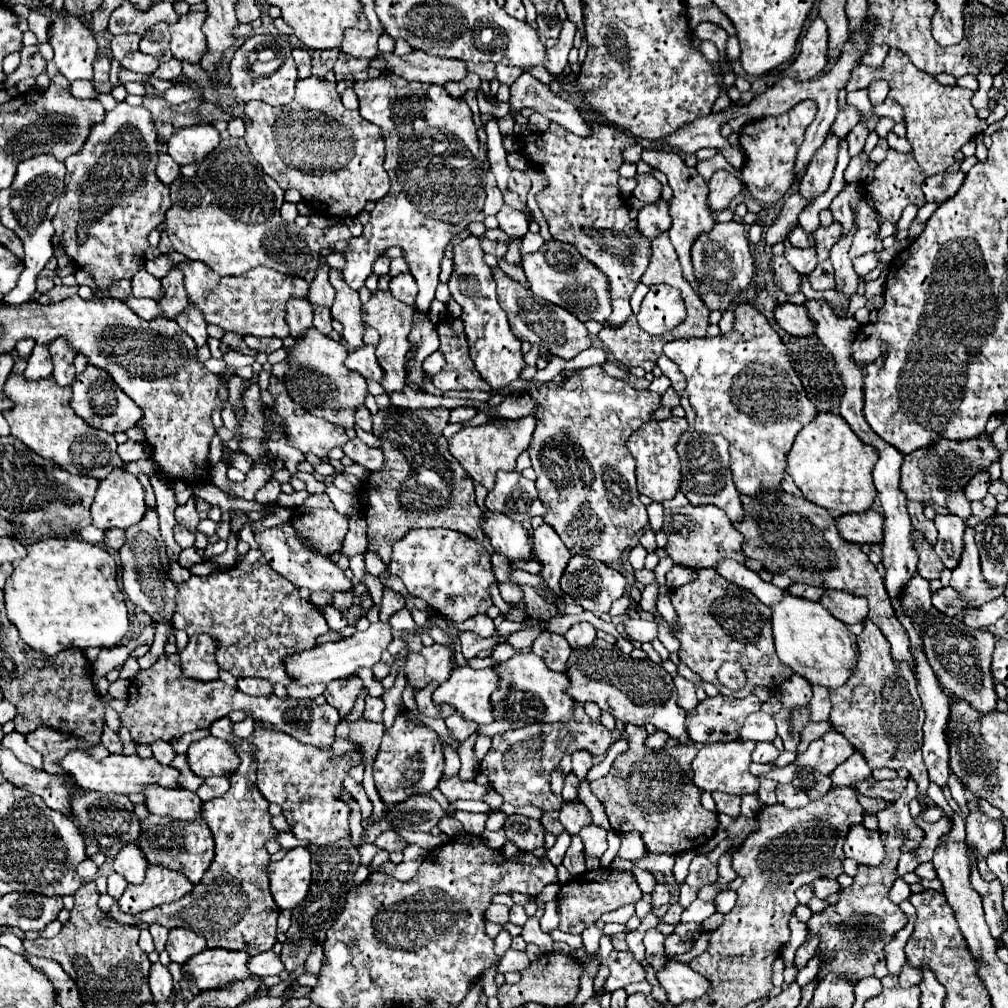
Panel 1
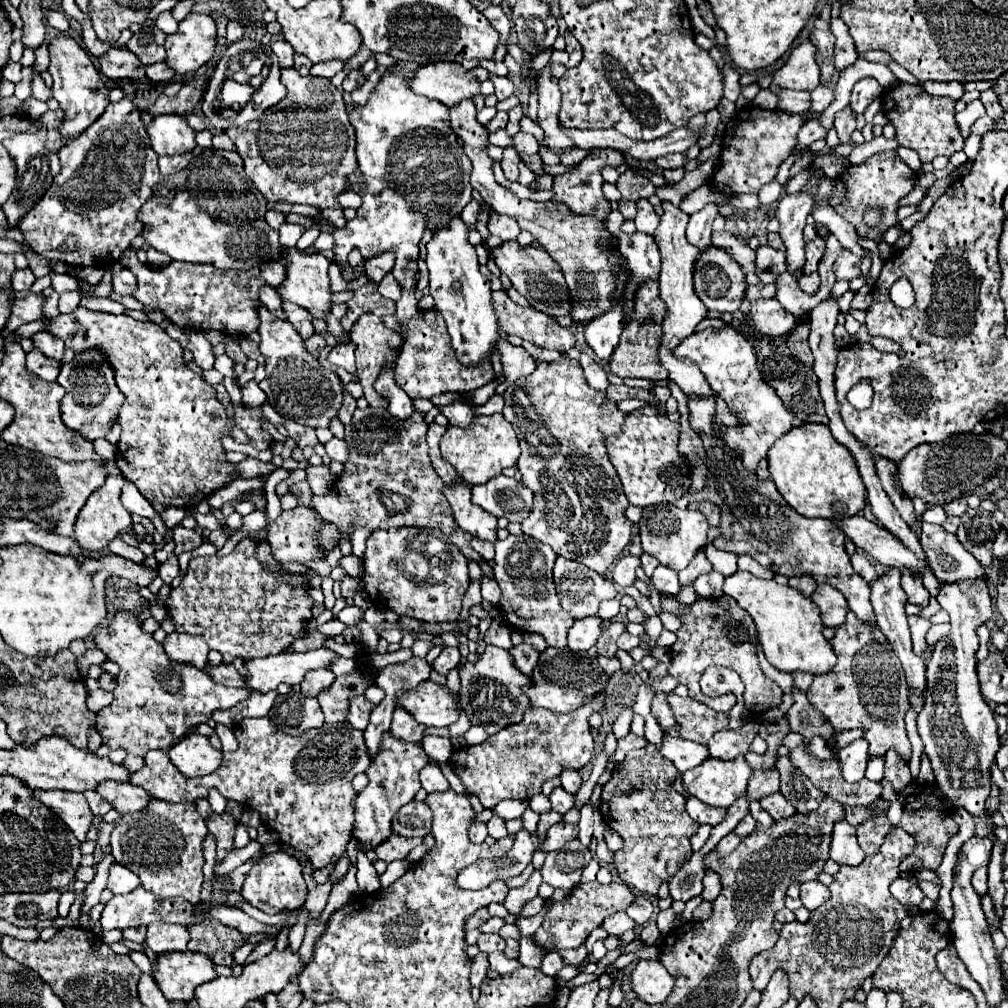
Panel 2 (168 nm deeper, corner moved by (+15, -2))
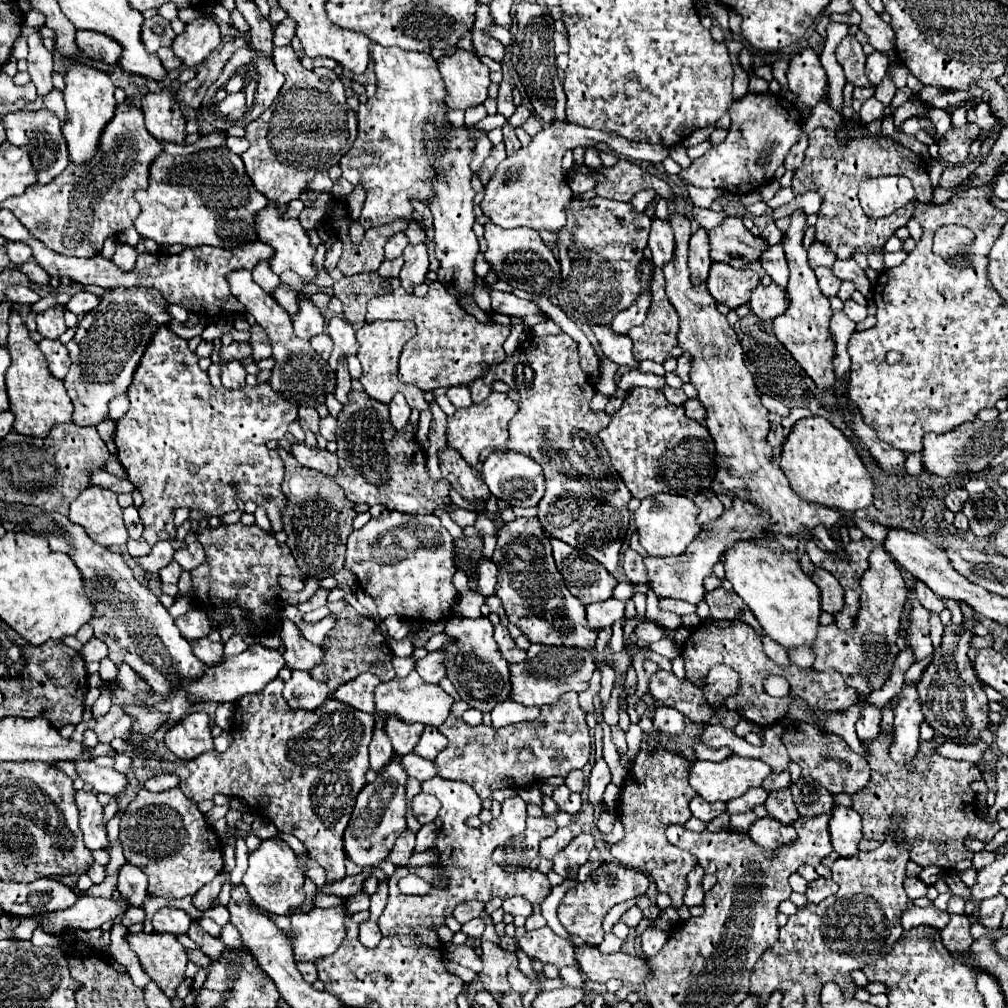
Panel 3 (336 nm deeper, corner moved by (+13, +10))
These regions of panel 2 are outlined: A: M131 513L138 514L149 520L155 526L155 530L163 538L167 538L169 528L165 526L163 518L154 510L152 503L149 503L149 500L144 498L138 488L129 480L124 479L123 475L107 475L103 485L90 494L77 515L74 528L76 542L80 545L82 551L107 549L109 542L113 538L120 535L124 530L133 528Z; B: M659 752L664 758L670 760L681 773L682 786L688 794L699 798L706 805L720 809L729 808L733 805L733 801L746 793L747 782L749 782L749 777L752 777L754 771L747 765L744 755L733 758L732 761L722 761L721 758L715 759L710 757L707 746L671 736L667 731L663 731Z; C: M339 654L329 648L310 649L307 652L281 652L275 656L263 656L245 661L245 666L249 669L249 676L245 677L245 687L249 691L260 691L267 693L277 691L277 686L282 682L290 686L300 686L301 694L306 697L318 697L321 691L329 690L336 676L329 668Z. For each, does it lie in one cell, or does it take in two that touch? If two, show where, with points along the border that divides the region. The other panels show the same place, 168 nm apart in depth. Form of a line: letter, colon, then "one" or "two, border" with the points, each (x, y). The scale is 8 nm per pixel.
A: two, border (124, 479), (120, 499), (131, 512)
B: two, border (710, 757), (695, 765), (681, 773)
C: two, border (328, 669), (312, 669), (301, 680), (300, 685)

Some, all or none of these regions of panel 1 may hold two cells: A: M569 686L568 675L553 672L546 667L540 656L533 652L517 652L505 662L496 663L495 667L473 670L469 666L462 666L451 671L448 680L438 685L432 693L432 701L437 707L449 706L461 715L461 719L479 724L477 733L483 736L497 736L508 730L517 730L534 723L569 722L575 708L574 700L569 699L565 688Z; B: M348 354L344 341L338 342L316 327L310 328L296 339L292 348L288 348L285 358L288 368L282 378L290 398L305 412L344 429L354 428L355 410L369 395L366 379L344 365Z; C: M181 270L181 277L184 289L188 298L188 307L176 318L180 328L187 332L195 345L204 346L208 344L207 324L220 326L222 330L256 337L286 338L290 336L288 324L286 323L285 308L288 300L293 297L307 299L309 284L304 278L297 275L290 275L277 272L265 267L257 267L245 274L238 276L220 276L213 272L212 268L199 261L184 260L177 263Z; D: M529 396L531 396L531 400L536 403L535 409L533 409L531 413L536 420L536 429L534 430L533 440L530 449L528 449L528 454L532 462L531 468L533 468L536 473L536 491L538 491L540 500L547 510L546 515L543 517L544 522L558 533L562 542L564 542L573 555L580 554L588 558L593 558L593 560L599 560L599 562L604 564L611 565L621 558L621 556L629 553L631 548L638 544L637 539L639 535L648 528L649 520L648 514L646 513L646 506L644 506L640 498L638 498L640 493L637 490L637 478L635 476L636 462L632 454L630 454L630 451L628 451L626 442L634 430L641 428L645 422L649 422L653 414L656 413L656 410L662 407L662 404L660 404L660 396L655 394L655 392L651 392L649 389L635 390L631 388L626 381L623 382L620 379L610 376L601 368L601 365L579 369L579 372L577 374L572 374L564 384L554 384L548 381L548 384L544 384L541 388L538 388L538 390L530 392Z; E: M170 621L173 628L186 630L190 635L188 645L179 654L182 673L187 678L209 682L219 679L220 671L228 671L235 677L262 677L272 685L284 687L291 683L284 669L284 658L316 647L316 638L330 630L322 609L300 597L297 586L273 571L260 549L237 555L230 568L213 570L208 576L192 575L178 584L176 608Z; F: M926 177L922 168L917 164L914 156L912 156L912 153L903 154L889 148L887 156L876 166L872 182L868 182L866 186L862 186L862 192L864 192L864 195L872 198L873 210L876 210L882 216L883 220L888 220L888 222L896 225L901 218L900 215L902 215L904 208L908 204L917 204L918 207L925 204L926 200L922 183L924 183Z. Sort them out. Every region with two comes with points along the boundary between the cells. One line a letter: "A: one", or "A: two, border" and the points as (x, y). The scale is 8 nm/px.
A: two, border (495, 667), (498, 681), (496, 689), (489, 697), (492, 720), (490, 723), (479, 725)
B: one
C: two, border (189, 303), (200, 313), (207, 323)
D: one
E: two, border (190, 635), (195, 632), (206, 632), (215, 638), (218, 644), (215, 661), (221, 670)
F: one

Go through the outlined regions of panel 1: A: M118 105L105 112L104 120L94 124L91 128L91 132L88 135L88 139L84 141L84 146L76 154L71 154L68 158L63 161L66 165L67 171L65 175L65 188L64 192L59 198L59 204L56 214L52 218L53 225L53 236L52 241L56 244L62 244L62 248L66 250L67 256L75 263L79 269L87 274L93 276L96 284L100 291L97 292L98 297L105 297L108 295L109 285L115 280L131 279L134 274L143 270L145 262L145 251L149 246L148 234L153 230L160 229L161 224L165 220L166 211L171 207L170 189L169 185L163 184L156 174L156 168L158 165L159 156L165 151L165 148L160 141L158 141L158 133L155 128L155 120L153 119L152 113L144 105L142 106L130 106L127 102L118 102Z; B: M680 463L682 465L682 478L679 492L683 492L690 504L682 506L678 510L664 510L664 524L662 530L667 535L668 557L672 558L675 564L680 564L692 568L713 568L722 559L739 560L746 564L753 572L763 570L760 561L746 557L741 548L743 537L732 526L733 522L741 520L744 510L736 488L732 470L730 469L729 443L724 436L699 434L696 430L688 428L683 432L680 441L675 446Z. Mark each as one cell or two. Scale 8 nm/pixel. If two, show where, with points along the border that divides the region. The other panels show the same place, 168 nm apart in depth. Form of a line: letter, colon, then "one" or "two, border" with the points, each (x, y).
A: one
B: two, border (689, 505), (715, 505), (723, 511), (732, 523)

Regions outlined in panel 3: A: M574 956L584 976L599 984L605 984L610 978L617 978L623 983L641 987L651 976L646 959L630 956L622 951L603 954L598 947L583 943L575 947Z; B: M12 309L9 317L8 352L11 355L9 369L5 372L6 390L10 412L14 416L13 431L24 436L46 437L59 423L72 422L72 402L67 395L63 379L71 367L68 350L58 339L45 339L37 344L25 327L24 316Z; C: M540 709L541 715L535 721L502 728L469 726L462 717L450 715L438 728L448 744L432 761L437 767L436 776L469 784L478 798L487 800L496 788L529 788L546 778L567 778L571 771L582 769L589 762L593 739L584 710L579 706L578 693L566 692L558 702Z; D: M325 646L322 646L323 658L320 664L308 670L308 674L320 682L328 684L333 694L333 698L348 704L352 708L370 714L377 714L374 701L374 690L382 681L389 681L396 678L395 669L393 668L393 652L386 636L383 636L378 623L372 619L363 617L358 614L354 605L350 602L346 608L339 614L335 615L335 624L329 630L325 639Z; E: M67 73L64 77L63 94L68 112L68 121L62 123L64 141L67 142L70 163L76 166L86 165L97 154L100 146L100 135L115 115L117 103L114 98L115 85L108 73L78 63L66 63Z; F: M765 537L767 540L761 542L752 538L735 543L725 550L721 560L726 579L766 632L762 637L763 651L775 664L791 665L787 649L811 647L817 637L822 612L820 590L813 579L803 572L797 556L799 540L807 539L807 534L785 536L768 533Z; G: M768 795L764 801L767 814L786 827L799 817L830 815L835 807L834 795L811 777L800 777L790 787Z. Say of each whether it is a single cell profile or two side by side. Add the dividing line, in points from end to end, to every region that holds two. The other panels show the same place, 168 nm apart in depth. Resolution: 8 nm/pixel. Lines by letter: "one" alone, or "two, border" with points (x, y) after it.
A: one
B: two, border (38, 344), (38, 348), (46, 360), (48, 371), (61, 381)
C: one
D: two, border (382, 680), (373, 673), (359, 673), (344, 682), (333, 694)
E: one
F: two, border (766, 634), (776, 642), (786, 649)
G: two, border (790, 787), (791, 799), (799, 816)

